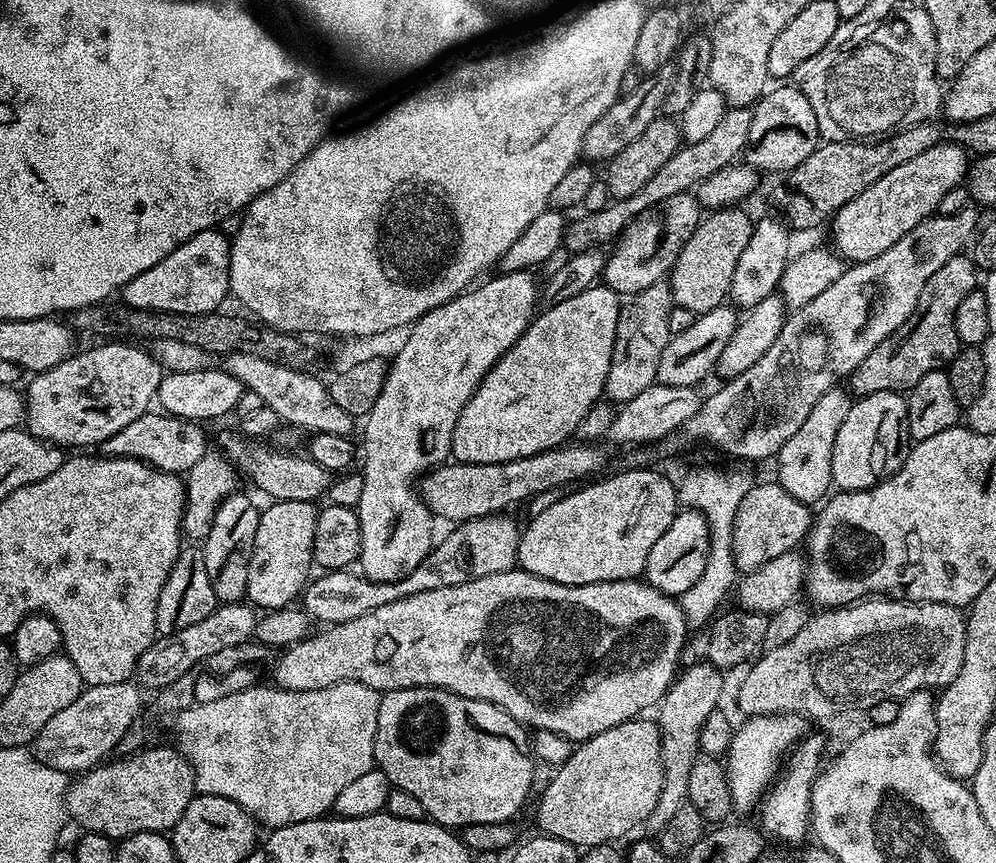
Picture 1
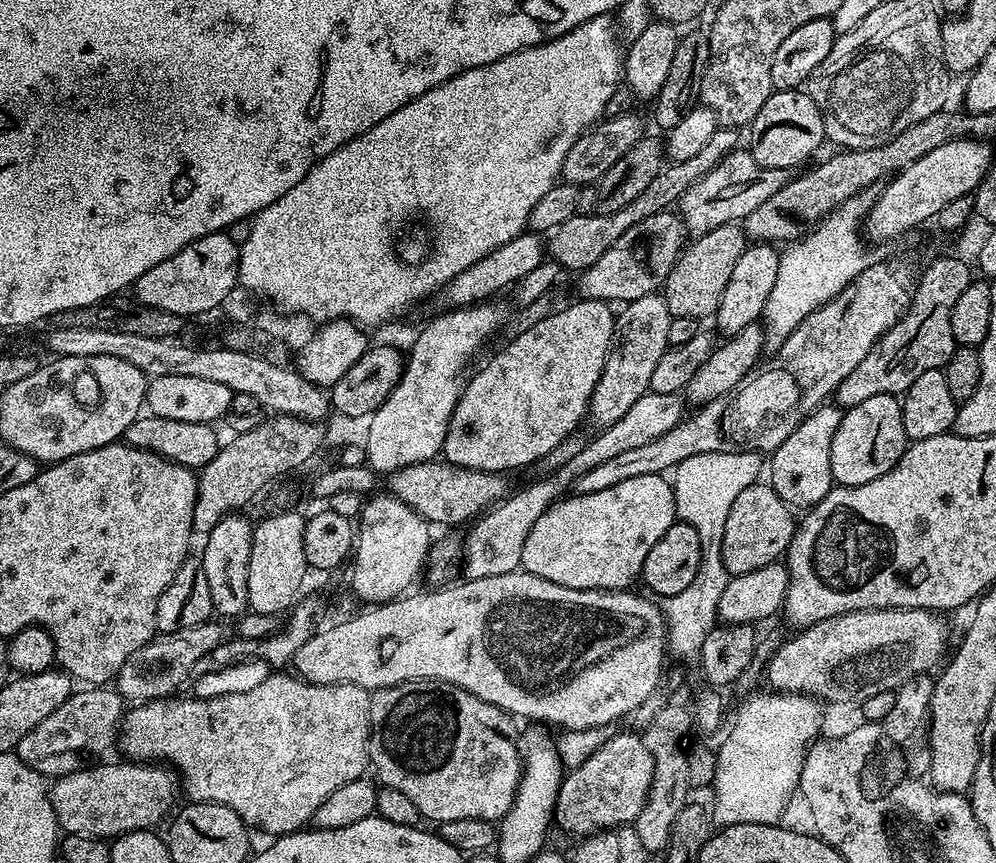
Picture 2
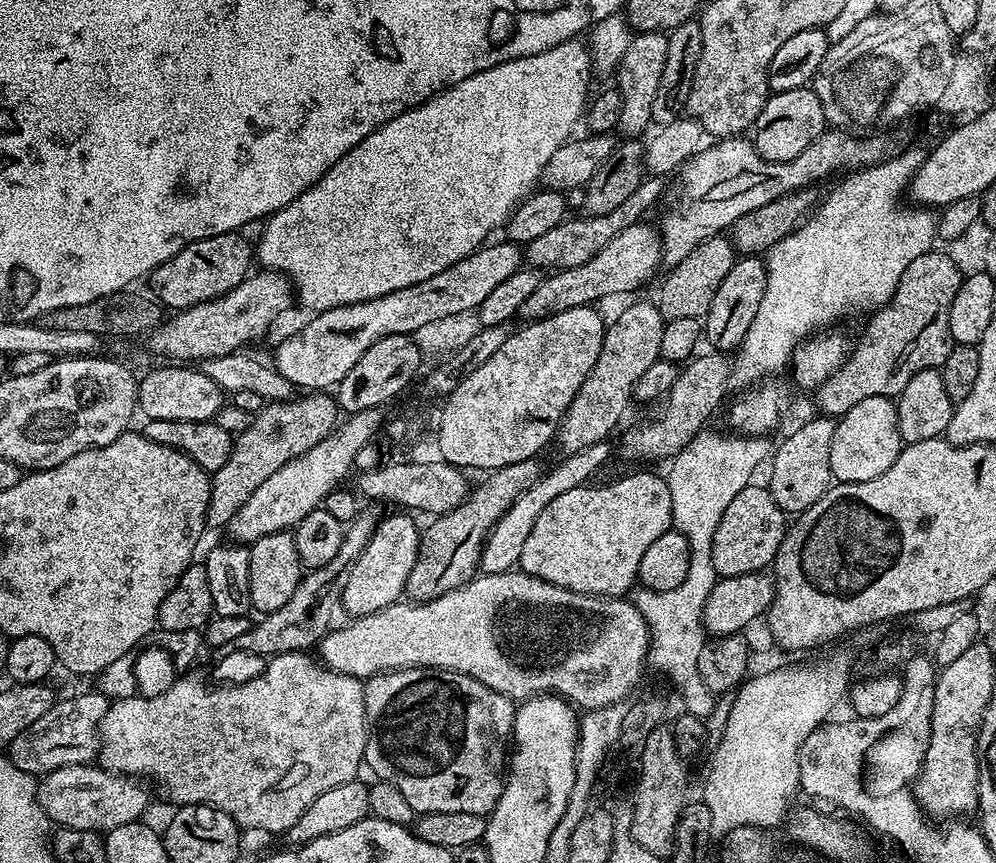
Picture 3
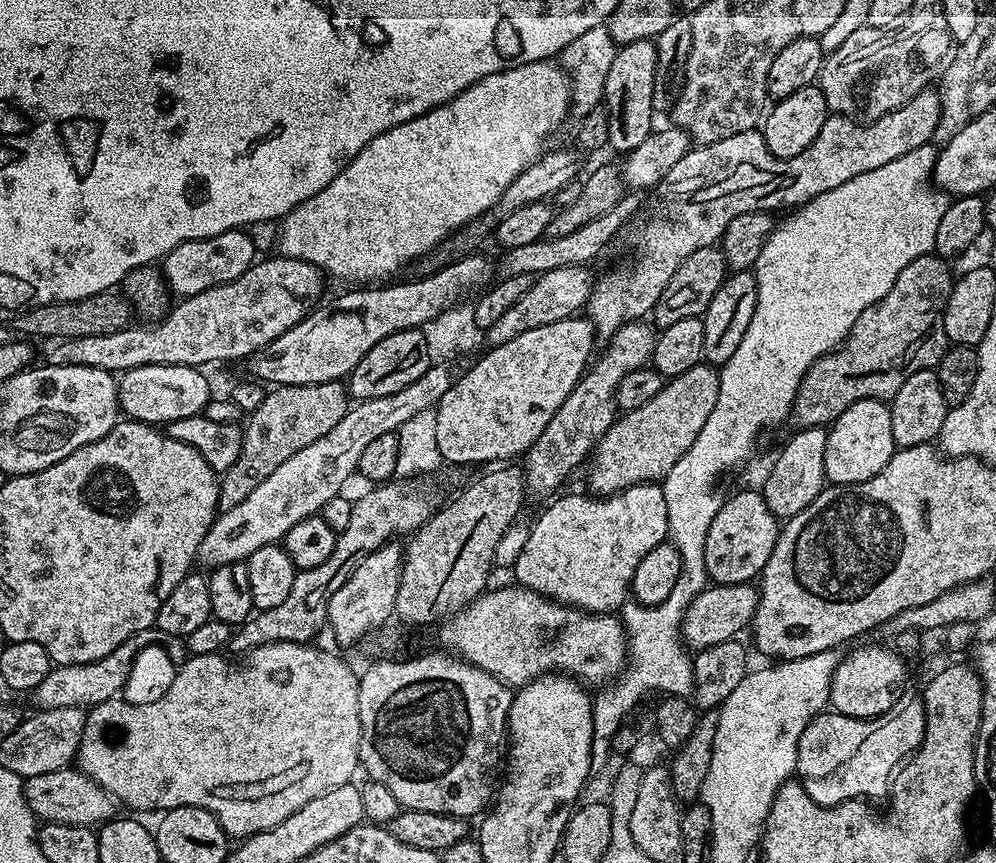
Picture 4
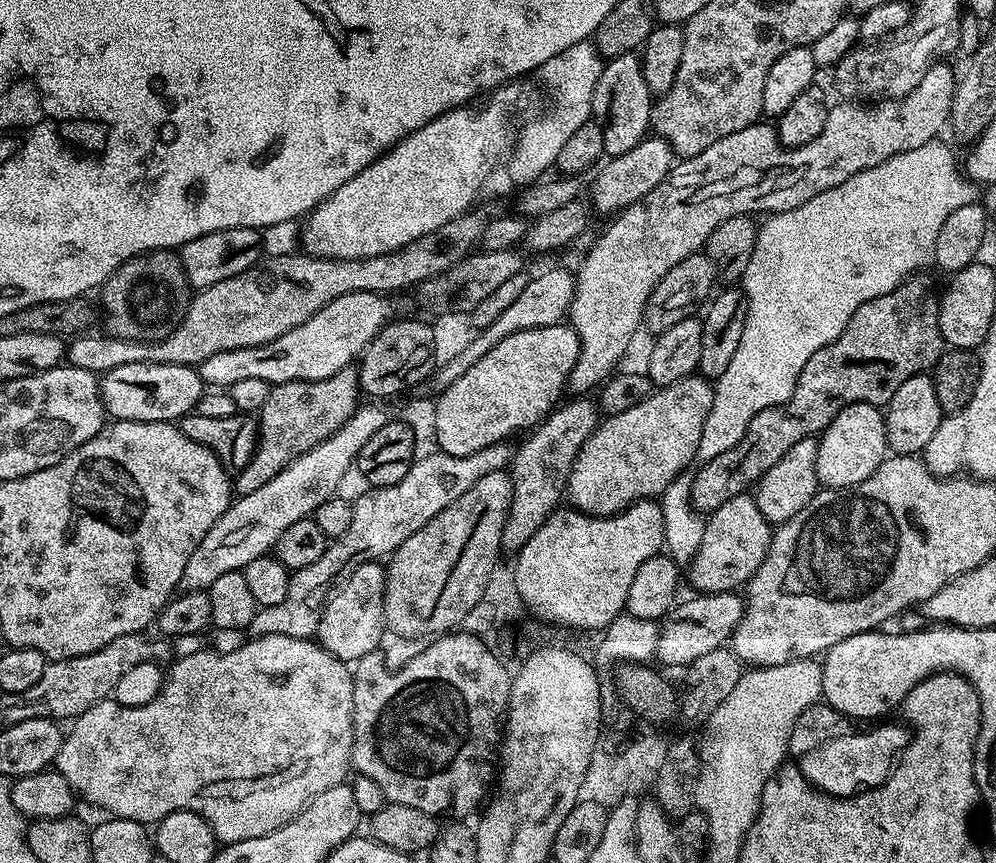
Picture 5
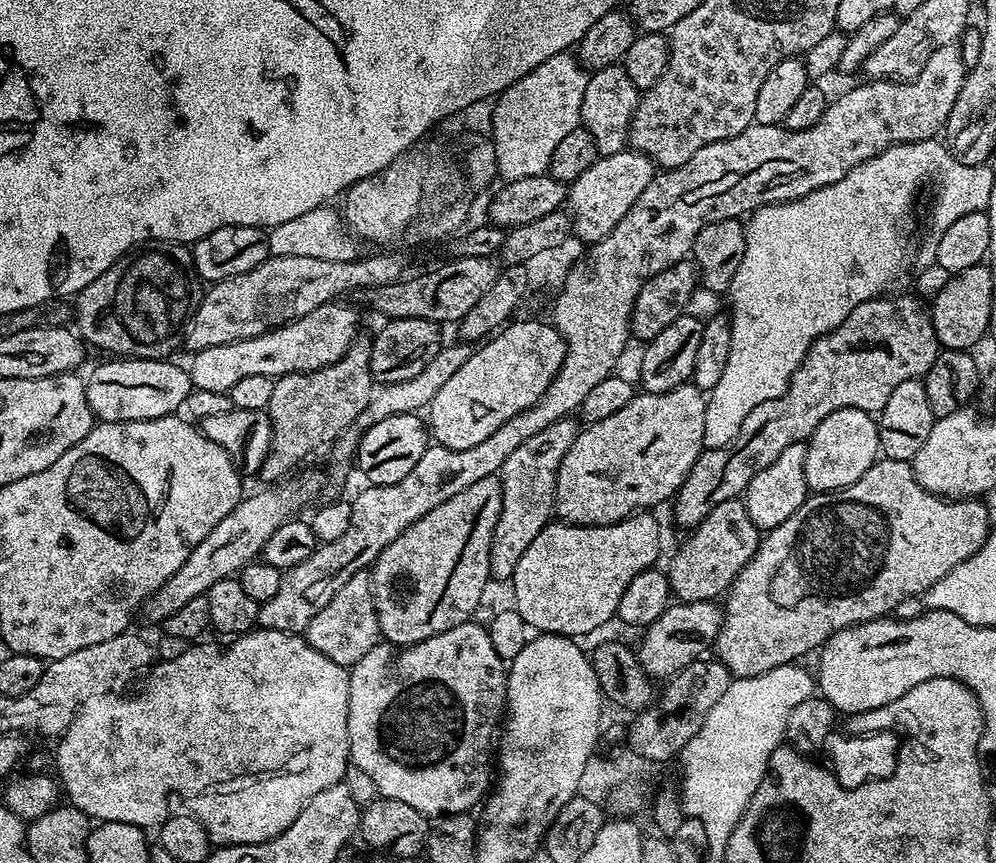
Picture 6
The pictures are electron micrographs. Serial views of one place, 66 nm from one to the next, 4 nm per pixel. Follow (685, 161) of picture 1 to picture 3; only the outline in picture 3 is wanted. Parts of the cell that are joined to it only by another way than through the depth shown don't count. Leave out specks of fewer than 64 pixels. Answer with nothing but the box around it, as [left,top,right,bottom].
[523,175,666,270]

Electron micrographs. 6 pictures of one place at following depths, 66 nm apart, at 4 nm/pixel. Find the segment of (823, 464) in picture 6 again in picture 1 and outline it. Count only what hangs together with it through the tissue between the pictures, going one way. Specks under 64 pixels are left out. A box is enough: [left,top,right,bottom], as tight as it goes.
[832,392,908,492]

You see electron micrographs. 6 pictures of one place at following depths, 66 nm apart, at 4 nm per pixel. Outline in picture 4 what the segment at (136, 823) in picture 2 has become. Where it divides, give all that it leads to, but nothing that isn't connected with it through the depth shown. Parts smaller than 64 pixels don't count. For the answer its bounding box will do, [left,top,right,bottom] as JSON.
[24,766,118,828]

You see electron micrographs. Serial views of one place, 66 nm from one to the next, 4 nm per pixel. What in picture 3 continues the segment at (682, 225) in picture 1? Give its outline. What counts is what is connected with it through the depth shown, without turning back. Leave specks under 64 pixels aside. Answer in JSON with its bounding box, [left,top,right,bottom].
[518,222,664,322]

